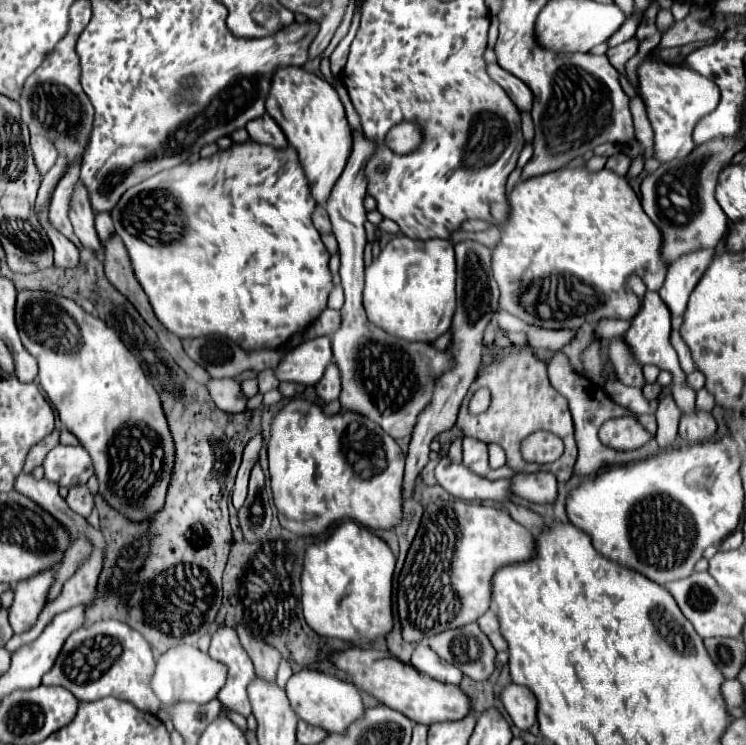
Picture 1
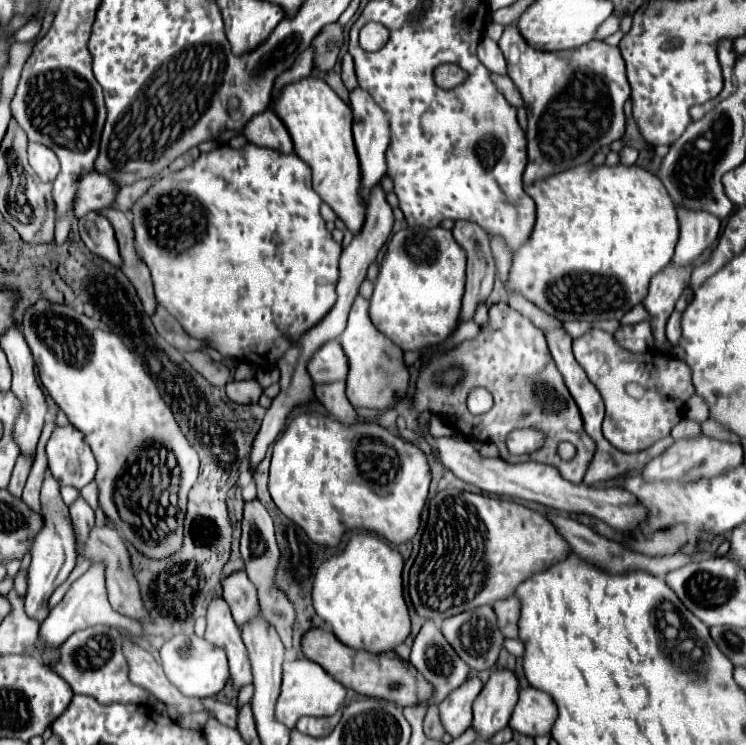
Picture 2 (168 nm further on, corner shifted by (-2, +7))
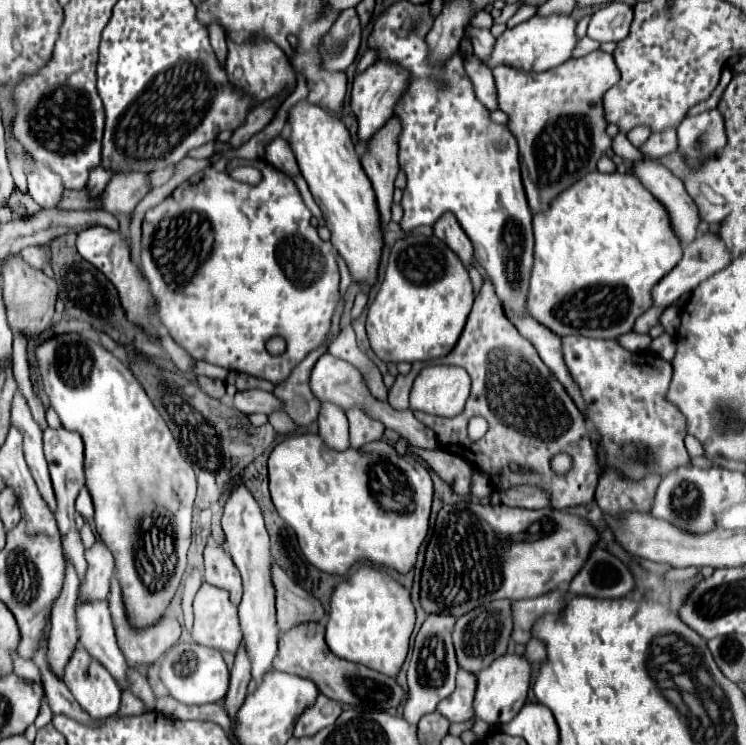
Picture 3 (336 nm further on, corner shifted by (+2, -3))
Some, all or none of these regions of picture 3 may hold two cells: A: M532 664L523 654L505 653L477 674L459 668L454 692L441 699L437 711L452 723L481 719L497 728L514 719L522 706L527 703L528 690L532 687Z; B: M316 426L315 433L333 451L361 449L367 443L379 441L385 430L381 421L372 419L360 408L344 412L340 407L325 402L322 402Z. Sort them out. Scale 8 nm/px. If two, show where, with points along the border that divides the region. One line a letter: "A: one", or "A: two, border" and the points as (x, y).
A: two, border (476, 674), (476, 689), (472, 701), (475, 717)
B: two, border (346, 412), (345, 417), (348, 424), (348, 442), (350, 447)

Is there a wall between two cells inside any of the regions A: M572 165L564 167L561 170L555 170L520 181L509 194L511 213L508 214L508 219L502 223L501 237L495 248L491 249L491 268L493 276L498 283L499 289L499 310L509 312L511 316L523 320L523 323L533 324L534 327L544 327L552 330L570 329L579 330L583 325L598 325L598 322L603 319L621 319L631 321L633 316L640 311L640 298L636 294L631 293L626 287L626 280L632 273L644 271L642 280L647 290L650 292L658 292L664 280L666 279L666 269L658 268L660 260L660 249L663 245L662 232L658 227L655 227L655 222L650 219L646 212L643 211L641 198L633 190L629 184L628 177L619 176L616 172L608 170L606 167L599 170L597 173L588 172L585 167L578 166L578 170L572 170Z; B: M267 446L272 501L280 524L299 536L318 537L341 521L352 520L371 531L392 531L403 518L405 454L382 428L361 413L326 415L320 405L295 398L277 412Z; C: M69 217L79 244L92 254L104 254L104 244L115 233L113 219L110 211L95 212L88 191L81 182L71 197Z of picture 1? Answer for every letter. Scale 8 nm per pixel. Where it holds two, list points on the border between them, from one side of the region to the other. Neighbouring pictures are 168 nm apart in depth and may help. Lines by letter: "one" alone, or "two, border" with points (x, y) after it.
A: one
B: one
C: two, border (97, 213), (94, 218), (94, 227), (98, 237), (104, 243)

